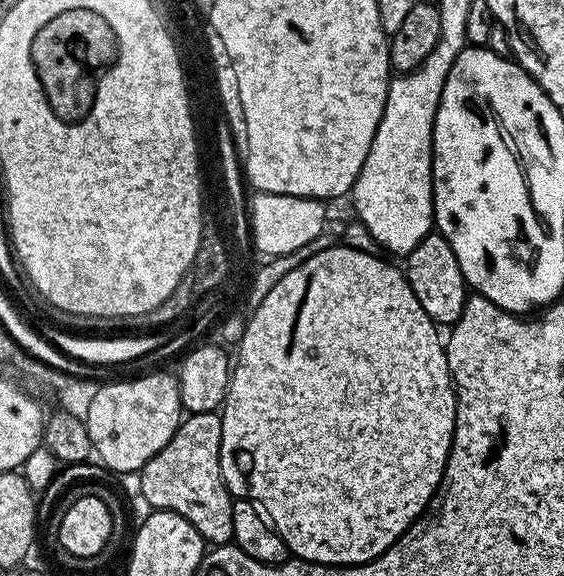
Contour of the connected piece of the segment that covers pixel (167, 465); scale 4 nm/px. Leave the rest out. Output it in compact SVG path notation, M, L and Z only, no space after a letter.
M193 412L187 418L181 419L180 427L176 429L170 442L166 442L166 446L162 446L162 450L158 450L158 454L154 454L154 458L150 458L150 462L146 462L146 466L138 473L140 492L144 495L145 502L149 504L147 506L149 509L173 512L186 518L186 522L190 522L190 526L198 530L200 537L212 546L226 544L232 540L233 497L224 485L220 473L221 442L222 422L219 415L216 412Z

